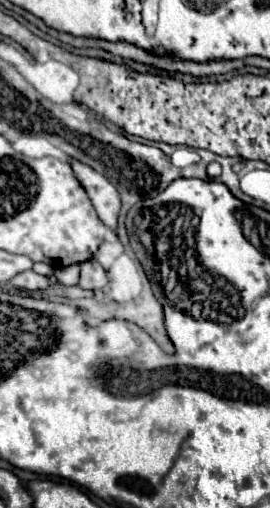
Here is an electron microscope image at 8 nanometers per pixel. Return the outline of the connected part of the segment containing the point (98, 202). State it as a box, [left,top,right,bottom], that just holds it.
[72,161,122,231]

